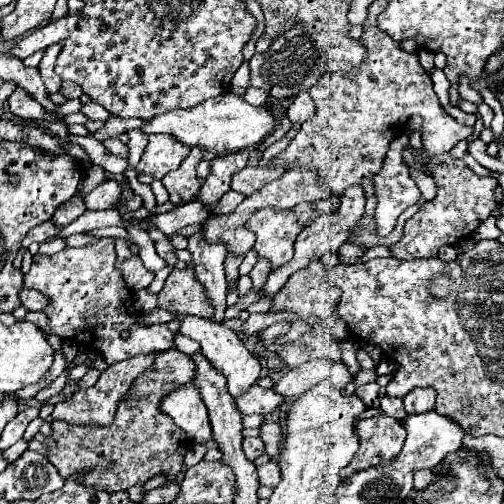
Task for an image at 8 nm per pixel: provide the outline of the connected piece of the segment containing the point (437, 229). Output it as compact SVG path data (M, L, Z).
M404 148L404 154L412 154L412 168L422 170L430 174L436 182L436 198L430 202L424 202L416 216L412 216L406 226L402 238L390 246L390 256L400 260L410 258L434 258L440 250L440 246L450 244L456 246L462 238L470 238L472 232L478 228L482 220L490 216L490 212L496 208L494 200L494 188L498 184L496 178L482 178L474 174L462 160L450 158L450 154L440 156L428 156L426 150L414 152L414 148Z

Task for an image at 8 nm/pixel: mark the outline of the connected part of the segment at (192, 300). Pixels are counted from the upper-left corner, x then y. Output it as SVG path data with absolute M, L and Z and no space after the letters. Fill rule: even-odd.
M192 268L172 270L168 274L166 284L158 294L158 306L166 308L170 314L176 312L176 316L212 316L212 306L208 306L204 288L196 282Z

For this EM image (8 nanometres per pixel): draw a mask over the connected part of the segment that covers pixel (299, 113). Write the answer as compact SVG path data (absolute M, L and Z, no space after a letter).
M300 90L300 94L294 98L294 104L288 110L288 118L292 124L302 124L314 116L314 102L308 94L308 90Z

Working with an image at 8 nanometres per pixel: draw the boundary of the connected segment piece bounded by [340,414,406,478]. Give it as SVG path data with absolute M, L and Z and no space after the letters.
M386 414L360 420L356 424L356 432L360 436L360 448L348 468L342 470L342 478L348 478L360 468L370 468L372 464L392 460L402 450L406 438L404 426Z

